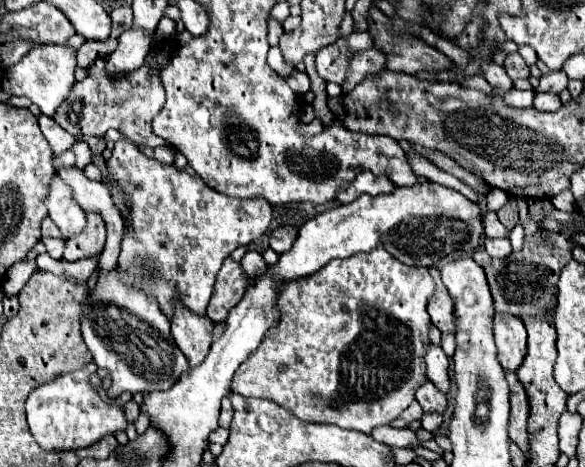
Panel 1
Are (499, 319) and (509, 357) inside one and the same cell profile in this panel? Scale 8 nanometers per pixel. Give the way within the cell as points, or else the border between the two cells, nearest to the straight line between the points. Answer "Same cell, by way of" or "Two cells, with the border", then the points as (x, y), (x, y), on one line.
Same cell, by way of (507, 354)

